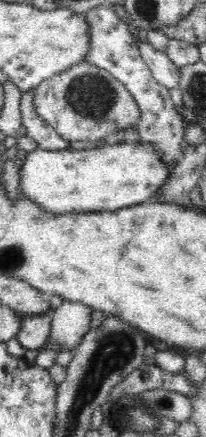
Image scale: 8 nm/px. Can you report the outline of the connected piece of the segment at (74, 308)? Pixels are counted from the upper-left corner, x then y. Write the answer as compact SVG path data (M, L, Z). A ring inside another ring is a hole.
M62 301L52 310L51 331L45 344L36 350L27 350L23 357L30 363L35 362L36 355L42 350L56 345L58 352L74 350L84 335L91 329L92 309L79 302Z

